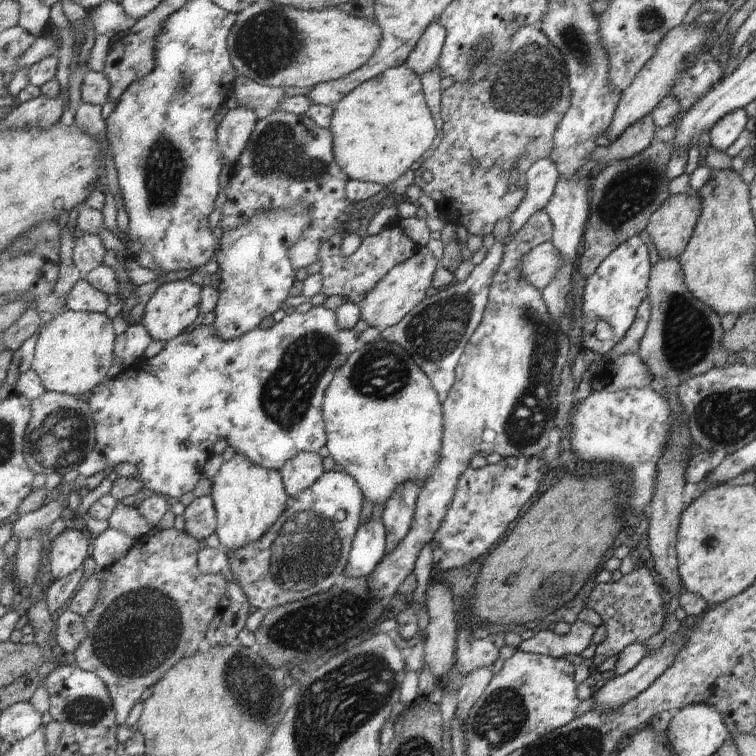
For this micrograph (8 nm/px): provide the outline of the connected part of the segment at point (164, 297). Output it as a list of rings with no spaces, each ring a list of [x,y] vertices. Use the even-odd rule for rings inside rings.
[[[178,280],[165,283],[157,289],[157,292],[146,304],[144,317],[141,321],[154,340],[165,340],[168,343],[185,333],[185,328],[189,328],[199,318],[202,287],[202,285],[193,284],[189,280]]]

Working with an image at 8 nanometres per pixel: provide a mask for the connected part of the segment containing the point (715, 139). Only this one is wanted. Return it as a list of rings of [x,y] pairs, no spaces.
[[[744,109],[728,112],[708,130],[709,144],[715,150],[724,151],[741,134],[747,119]]]

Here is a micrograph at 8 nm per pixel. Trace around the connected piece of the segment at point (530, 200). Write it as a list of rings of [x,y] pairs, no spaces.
[[[550,158],[538,160],[527,172],[527,190],[523,202],[510,218],[510,228],[506,241],[521,230],[532,213],[542,211],[553,198],[560,175],[558,164]]]

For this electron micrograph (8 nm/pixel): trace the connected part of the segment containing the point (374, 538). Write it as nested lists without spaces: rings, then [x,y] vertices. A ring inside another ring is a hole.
[[[369,518],[358,528],[352,543],[348,576],[367,578],[387,552],[384,522],[381,518]]]

